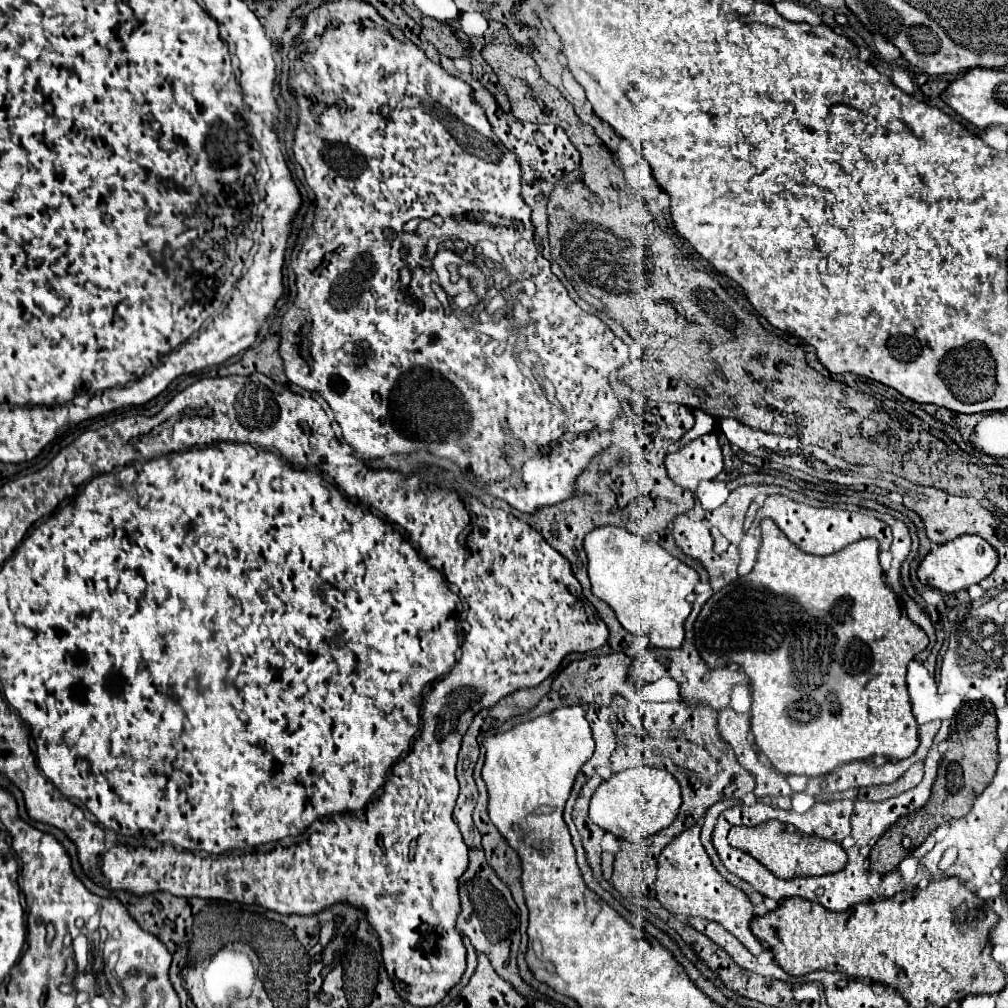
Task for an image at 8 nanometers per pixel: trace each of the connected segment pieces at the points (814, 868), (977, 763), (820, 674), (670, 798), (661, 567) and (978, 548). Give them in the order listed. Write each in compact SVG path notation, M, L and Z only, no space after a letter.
M769 820L757 826L733 826L729 830L729 844L751 854L757 862L761 862L767 870L771 870L777 878L795 878L795 876L823 876L839 872L847 864L847 852L841 844L817 836L803 836L797 832L789 832L785 824L779 820Z
M981 700L979 716L971 716L971 724L959 728L955 738L949 740L947 752L943 754L943 760L941 760L941 766L939 766L937 780L935 780L933 790L931 790L931 798L927 800L925 806L917 808L913 814L907 814L905 818L899 818L895 822L895 826L889 826L889 830L883 832L883 836L871 848L869 870L881 872L881 874L891 872L937 826L941 826L943 822L947 822L951 818L961 818L971 810L973 800L987 788L987 784L991 782L991 778L997 770L999 754L997 754L997 732L995 730L997 730L995 708L993 708L991 702Z
M769 518L761 522L761 546L757 554L757 562L753 570L747 576L739 578L741 586L729 584L717 594L713 594L707 604L703 606L701 614L695 622L695 644L701 654L701 658L711 666L719 668L725 664L739 664L743 666L745 674L749 676L749 684L753 688L753 706L751 706L751 730L755 736L757 748L769 758L773 768L781 774L805 774L805 776L825 776L829 774L837 764L843 762L855 762L865 760L871 756L887 756L889 760L901 760L909 758L917 746L919 746L919 734L917 734L917 722L911 712L911 700L907 692L905 672L907 664L915 658L917 652L925 650L929 644L927 634L913 622L909 622L907 614L901 614L903 608L895 596L895 592L887 586L883 580L883 568L879 564L879 546L877 540L865 538L861 542L845 546L845 550L839 550L831 556L815 556L805 554L803 550L797 550L793 542L789 542L781 530L777 530L777 524Z
M639 766L613 774L601 782L589 804L589 818L605 832L615 834L621 840L641 842L643 838L667 828L681 806L679 782L667 770Z
M601 526L589 532L585 552L593 594L615 610L621 626L633 636L647 636L653 648L681 648L685 620L691 614L687 596L693 594L699 574L659 544L615 526Z
M965 534L961 538L955 538L953 542L941 544L939 548L931 550L919 564L917 578L925 586L953 594L959 590L967 590L973 584L979 584L983 578L987 578L997 568L997 562L999 562L999 558L997 558L997 550L993 550L993 546L989 546L977 534Z

